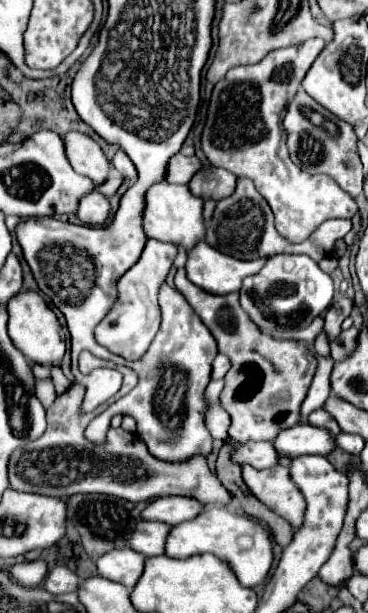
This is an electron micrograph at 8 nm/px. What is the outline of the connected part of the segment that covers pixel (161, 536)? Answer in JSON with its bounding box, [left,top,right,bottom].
[129,520,169,556]

